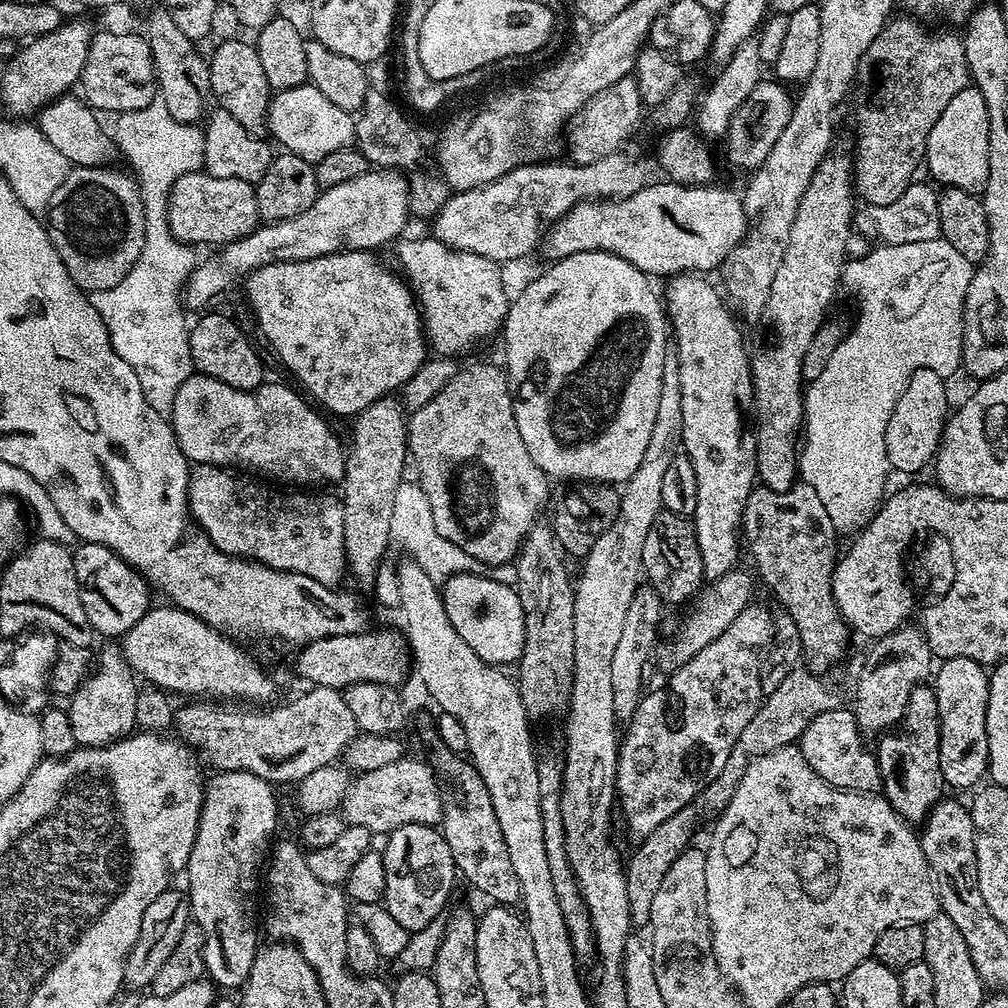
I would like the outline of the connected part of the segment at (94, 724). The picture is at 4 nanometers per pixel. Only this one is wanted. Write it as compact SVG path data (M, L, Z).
M108 642L100 652L100 657L95 657L94 671L88 679L81 684L80 689L72 693L66 704L66 711L70 718L70 730L74 730L74 738L77 745L86 748L102 748L112 744L133 731L137 727L136 722L136 693L138 691L138 680L134 675L132 667L126 662L123 651L116 648L115 643Z

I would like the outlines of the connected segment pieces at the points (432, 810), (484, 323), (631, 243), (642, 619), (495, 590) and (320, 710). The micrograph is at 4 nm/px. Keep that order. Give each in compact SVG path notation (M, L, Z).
M401 757L378 770L361 772L353 779L342 803L342 815L349 825L365 827L373 834L387 834L406 824L437 825L443 817L444 798L438 778L423 759Z
M428 234L421 240L403 240L395 245L399 271L412 290L422 317L424 335L437 357L460 358L479 340L488 340L503 329L510 296L504 293L501 265L497 261L482 258L482 254L447 248Z
M649 182L642 190L620 200L584 200L574 205L563 218L547 229L542 240L542 252L552 262L579 252L612 252L618 258L626 258L626 262L638 266L638 270L650 278L670 278L675 274L708 274L711 268L712 271L719 269L727 256L740 245L748 229L741 193L718 188L715 183L663 183Z
M651 586L637 587L634 598L630 602L630 610L626 610L626 622L622 626L622 635L618 647L614 650L614 659L610 665L610 683L614 686L614 714L617 721L627 722L632 719L634 710L640 705L640 697L644 684L644 667L654 656L657 647L656 630L660 622L662 601Z
M475 571L458 572L442 584L444 609L462 642L482 658L482 662L497 666L515 665L522 654L526 638L524 611L515 587L503 584L491 575L480 576Z
M313 685L306 690L308 691L292 702L262 712L238 710L236 708L239 707L210 700L188 702L185 703L188 705L175 709L174 729L176 728L179 739L187 746L198 752L199 750L206 752L215 771L252 772L269 784L275 782L295 784L311 771L337 761L343 755L345 746L358 734L354 716L350 713L344 695L339 689Z

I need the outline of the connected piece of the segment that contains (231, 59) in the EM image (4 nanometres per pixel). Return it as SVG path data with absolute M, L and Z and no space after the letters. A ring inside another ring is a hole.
M224 40L208 61L208 87L211 95L216 96L216 104L225 108L246 130L257 134L263 133L266 128L266 113L270 99L270 89L266 82L266 74L262 71L262 61L258 59L255 43L244 40Z

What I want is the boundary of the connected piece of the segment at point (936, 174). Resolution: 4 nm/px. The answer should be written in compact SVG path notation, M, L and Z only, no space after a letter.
M969 86L958 90L946 110L938 114L938 122L934 122L934 130L930 130L930 138L926 142L924 151L924 164L928 172L944 188L957 188L963 192L979 193L986 182L986 174L990 174L990 165L987 162L988 156L988 135L990 134L990 114L986 114L986 101L975 86Z

